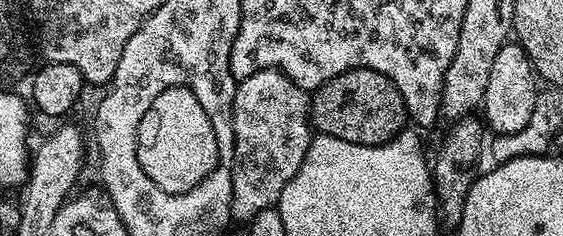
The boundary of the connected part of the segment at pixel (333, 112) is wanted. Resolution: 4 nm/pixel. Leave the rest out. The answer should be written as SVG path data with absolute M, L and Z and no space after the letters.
M354 67L352 71L341 73L316 87L309 99L309 118L312 128L318 134L332 135L350 143L377 144L394 139L409 123L407 106L395 82L368 67Z

